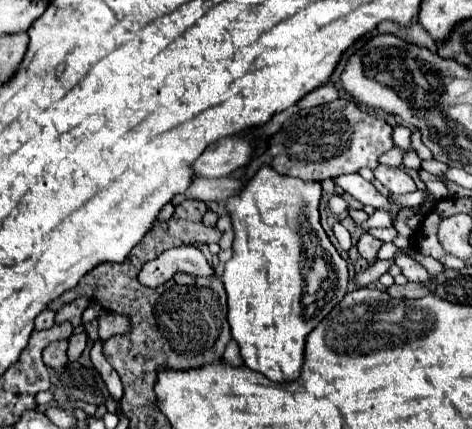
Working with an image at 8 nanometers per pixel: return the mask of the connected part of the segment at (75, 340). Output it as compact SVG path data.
M77 333L69 337L69 363L75 363L87 345L87 333Z

